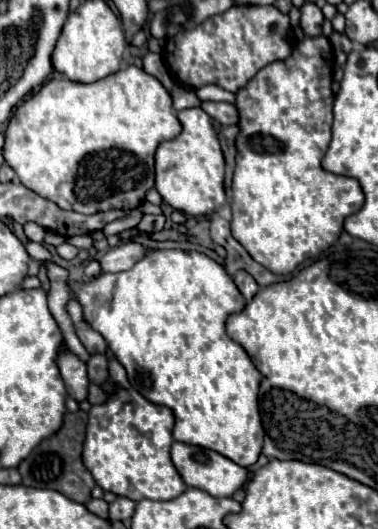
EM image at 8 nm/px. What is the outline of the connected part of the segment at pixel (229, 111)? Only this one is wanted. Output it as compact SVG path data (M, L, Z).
M203 101L201 109L217 123L221 125L233 125L237 123L237 111L231 103L215 103L215 101Z

